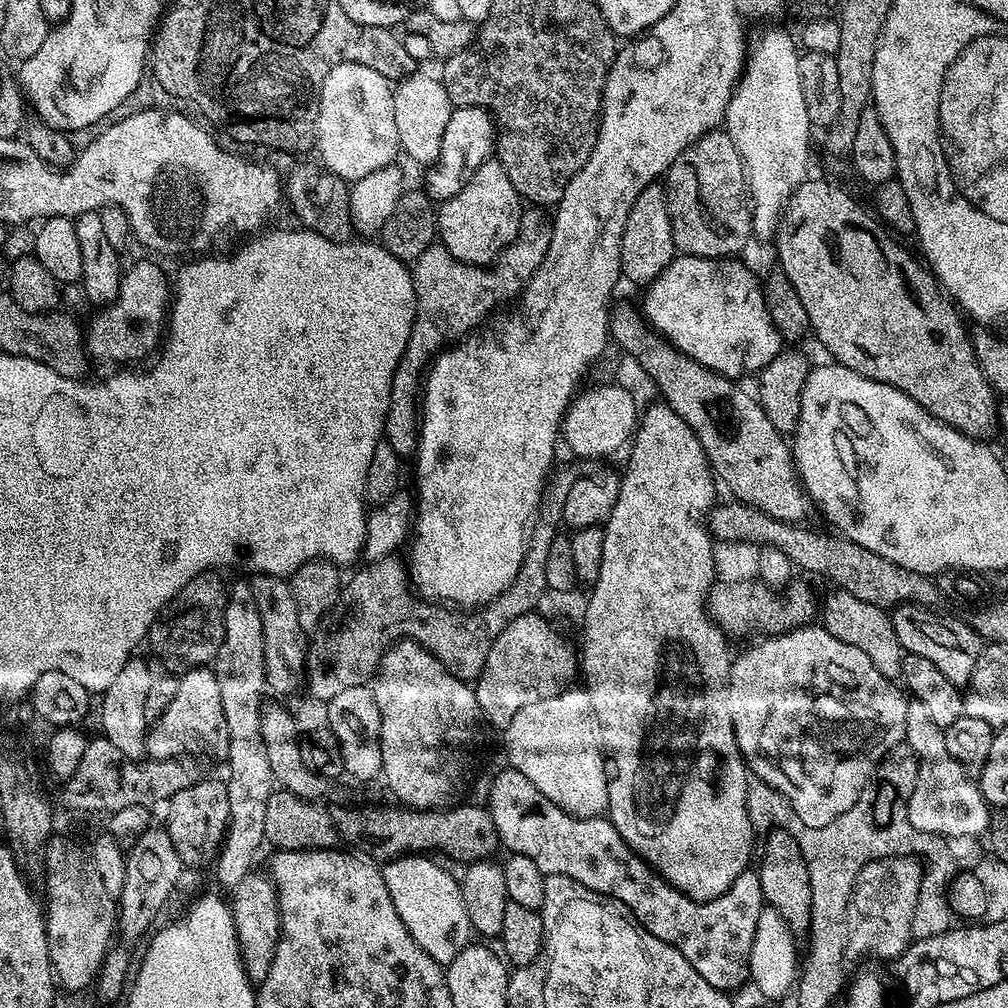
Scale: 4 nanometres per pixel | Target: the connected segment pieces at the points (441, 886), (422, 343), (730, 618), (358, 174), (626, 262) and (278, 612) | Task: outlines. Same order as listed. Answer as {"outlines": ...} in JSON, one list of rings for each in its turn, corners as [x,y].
{"outlines":[[[[405,854],[383,865],[384,885],[402,920],[402,926],[440,965],[446,966],[470,943],[466,906],[462,906],[459,879],[424,854]]],[[[528,211],[520,217],[520,229],[514,242],[505,246],[500,259],[491,266],[458,262],[439,242],[431,243],[411,265],[412,285],[416,295],[416,320],[412,323],[412,333],[404,356],[392,376],[392,397],[382,433],[383,439],[399,457],[411,457],[416,447],[418,397],[422,392],[422,377],[430,361],[437,352],[479,329],[489,319],[488,311],[491,308],[507,300],[515,301],[545,257],[552,237],[552,221],[540,213],[543,211]]],[[[755,579],[729,584],[716,582],[708,591],[706,607],[712,621],[728,638],[748,636],[751,632],[764,632],[760,634],[765,637],[779,636],[782,632],[791,632],[793,628],[811,625],[817,619],[818,596],[816,598],[806,585],[792,582],[783,589],[782,594]]],[[[339,64],[330,70],[330,74],[326,74],[320,91],[320,103],[316,105],[316,148],[323,167],[342,177],[345,182],[353,182],[397,159],[396,152],[398,156],[401,146],[398,126],[394,123],[393,91],[390,81],[382,78],[378,70],[370,70],[370,66]]],[[[653,182],[638,194],[627,215],[620,247],[621,271],[626,280],[646,286],[665,270],[675,255],[666,190],[661,183]]],[[[279,576],[251,577],[252,597],[258,606],[258,614],[262,618],[262,646],[264,647],[264,679],[267,687],[272,688],[280,696],[288,696],[302,688],[302,677],[306,672],[306,630],[298,622],[298,606],[294,606],[292,585],[287,579]]]]}

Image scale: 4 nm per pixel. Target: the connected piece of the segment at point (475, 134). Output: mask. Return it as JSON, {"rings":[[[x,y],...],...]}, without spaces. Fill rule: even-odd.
{"rings":[[[453,107],[448,114],[446,130],[442,134],[442,146],[436,163],[427,169],[428,186],[426,193],[433,202],[443,202],[454,198],[466,182],[493,155],[496,142],[496,125],[492,116],[485,108],[457,108]]]}

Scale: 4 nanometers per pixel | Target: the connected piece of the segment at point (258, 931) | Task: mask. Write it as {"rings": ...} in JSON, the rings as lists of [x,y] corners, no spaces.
{"rings":[[[249,874],[230,892],[230,907],[234,918],[234,930],[240,943],[244,971],[253,985],[260,985],[270,974],[270,962],[274,962],[274,950],[280,941],[280,911],[276,888],[267,875]]]}

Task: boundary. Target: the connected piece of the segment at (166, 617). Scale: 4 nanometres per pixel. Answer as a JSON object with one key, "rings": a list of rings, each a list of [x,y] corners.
{"rings":[[[212,572],[193,576],[190,582],[172,600],[168,601],[167,607],[160,612],[160,615],[156,617],[155,622],[149,628],[149,633],[146,637],[147,641],[148,643],[150,642],[153,652],[158,656],[165,667],[163,669],[167,673],[183,674],[190,669],[205,667],[215,661],[218,647],[225,638],[224,620],[228,593],[226,584],[224,588],[223,582],[216,576],[219,575]]]}

